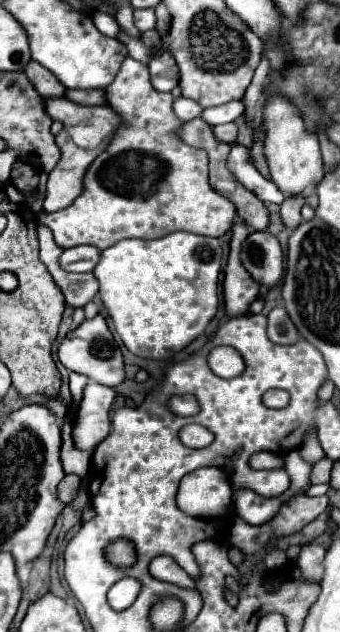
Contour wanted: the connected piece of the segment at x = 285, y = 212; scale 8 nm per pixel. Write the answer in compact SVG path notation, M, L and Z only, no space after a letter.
M300 194L300 196L286 196L286 200L282 202L280 206L280 216L284 220L284 224L288 228L296 228L300 222L302 222L302 216L300 216L300 208L304 206L306 198Z

